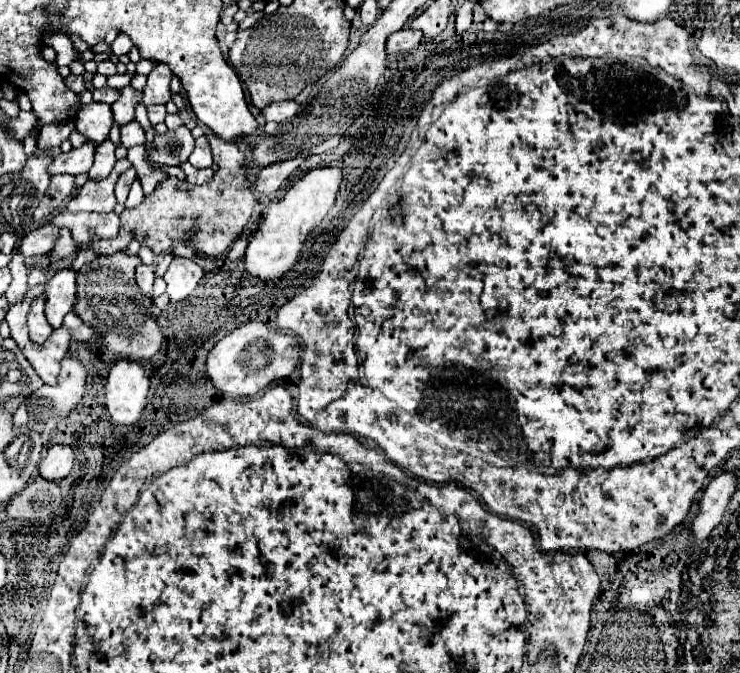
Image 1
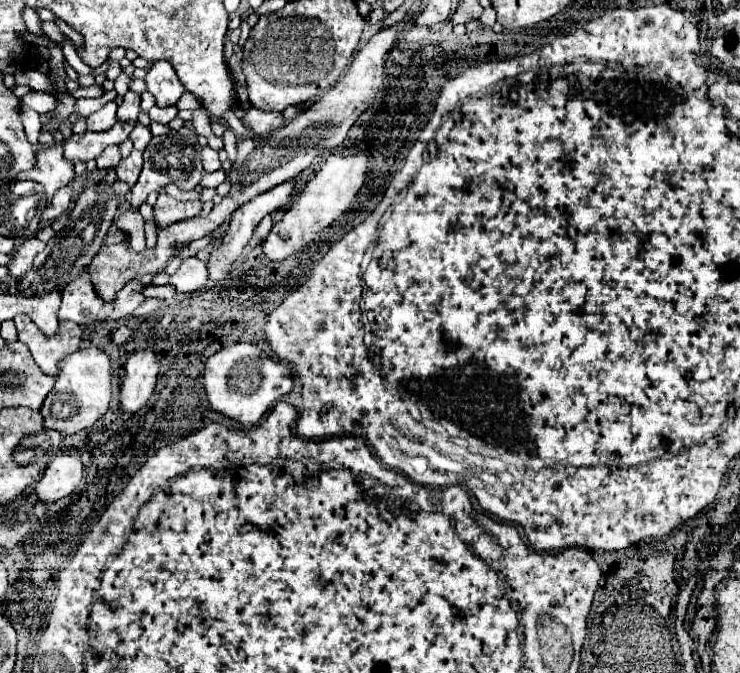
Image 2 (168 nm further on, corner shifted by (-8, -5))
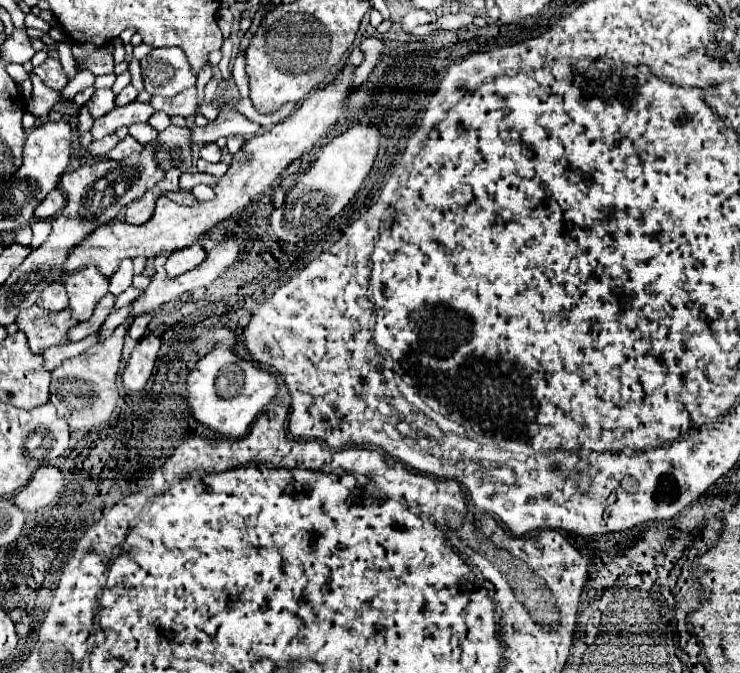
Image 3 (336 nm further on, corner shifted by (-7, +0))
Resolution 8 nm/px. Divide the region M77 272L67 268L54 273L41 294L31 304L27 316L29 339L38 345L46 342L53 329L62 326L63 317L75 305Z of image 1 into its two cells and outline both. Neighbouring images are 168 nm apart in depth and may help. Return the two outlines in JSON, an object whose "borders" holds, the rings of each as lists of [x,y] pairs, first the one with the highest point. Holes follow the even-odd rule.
{"borders":[[[[67,268],[54,273],[45,283],[45,317],[53,329],[62,326],[63,317],[73,311],[75,305],[77,272]]],[[[42,290],[41,294],[32,302],[27,316],[29,339],[38,345],[46,342],[53,330],[45,317],[45,302],[45,290]]]]}

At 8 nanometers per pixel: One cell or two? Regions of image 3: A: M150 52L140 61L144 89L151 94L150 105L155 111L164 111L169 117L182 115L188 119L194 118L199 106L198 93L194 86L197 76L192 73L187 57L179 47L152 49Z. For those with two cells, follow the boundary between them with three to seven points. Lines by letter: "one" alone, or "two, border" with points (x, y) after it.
A: two, border (193, 86), (172, 96), (160, 96), (158, 94), (151, 96)

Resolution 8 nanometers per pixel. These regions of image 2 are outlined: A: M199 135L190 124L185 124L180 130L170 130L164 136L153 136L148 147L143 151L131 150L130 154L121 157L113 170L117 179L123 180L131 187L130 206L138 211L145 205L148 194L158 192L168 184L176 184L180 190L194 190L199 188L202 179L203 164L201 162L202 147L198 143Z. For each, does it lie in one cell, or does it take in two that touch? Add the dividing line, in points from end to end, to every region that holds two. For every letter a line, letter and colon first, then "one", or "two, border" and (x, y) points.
A: two, border (143, 151), (142, 167), (132, 187)

